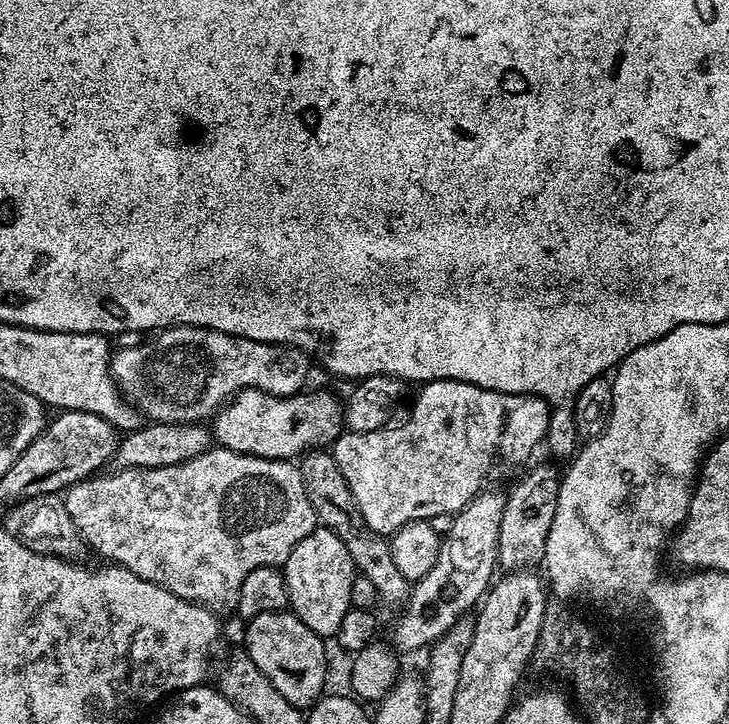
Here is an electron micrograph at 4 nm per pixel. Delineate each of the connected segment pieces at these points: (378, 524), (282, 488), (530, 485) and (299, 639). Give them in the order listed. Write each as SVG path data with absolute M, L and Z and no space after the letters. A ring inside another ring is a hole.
M430 380L423 385L412 408L412 417L397 428L385 426L373 432L345 431L330 451L354 494L356 511L366 526L381 536L391 537L406 522L433 520L438 514L461 512L479 492L485 491L496 455L504 460L524 460L545 443L548 434L549 401L539 396L495 392L461 380Z
M213 446L207 452L198 454L181 464L162 466L161 468L126 468L113 471L113 476L96 474L86 480L79 480L63 493L66 513L77 527L78 534L84 539L87 547L98 555L105 556L105 561L121 568L128 568L135 576L149 580L152 584L161 584L167 592L172 592L178 598L190 600L193 604L202 604L210 611L223 614L223 612L236 612L238 594L242 590L242 582L250 570L258 570L262 566L271 568L282 566L286 558L290 558L290 550L306 538L316 527L318 521L314 506L310 506L310 498L306 498L306 486L302 486L302 474L295 463L287 460L267 460L261 456L247 456L244 452L235 452L229 448Z
M552 464L532 468L507 493L502 510L502 530L498 534L498 564L505 573L531 569L544 558L546 538L552 535L554 514L560 510L562 472Z
M288 610L258 614L247 621L246 627L246 655L253 660L254 666L266 676L282 698L297 706L308 703L311 705L321 699L325 691L324 679L328 676L328 656L324 653L325 641L322 637L314 634L310 626L306 626Z

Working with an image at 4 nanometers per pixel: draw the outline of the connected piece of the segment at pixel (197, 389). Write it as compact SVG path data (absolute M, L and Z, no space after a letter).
M177 326L149 335L133 348L119 349L111 357L110 367L116 387L135 407L141 417L157 424L194 424L204 422L243 388L257 388L275 396L294 396L308 372L309 357L298 348L267 344L241 336L231 336L209 328Z

